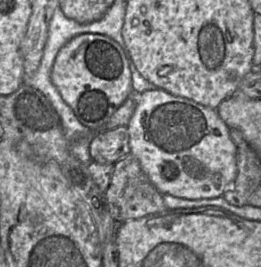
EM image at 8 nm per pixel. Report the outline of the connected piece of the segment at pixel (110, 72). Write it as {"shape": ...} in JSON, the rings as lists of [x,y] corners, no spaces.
{"shape":[[[80,34],[65,44],[53,63],[51,81],[78,120],[93,131],[106,131],[105,125],[112,114],[134,93],[125,52],[115,40],[103,34]]]}

